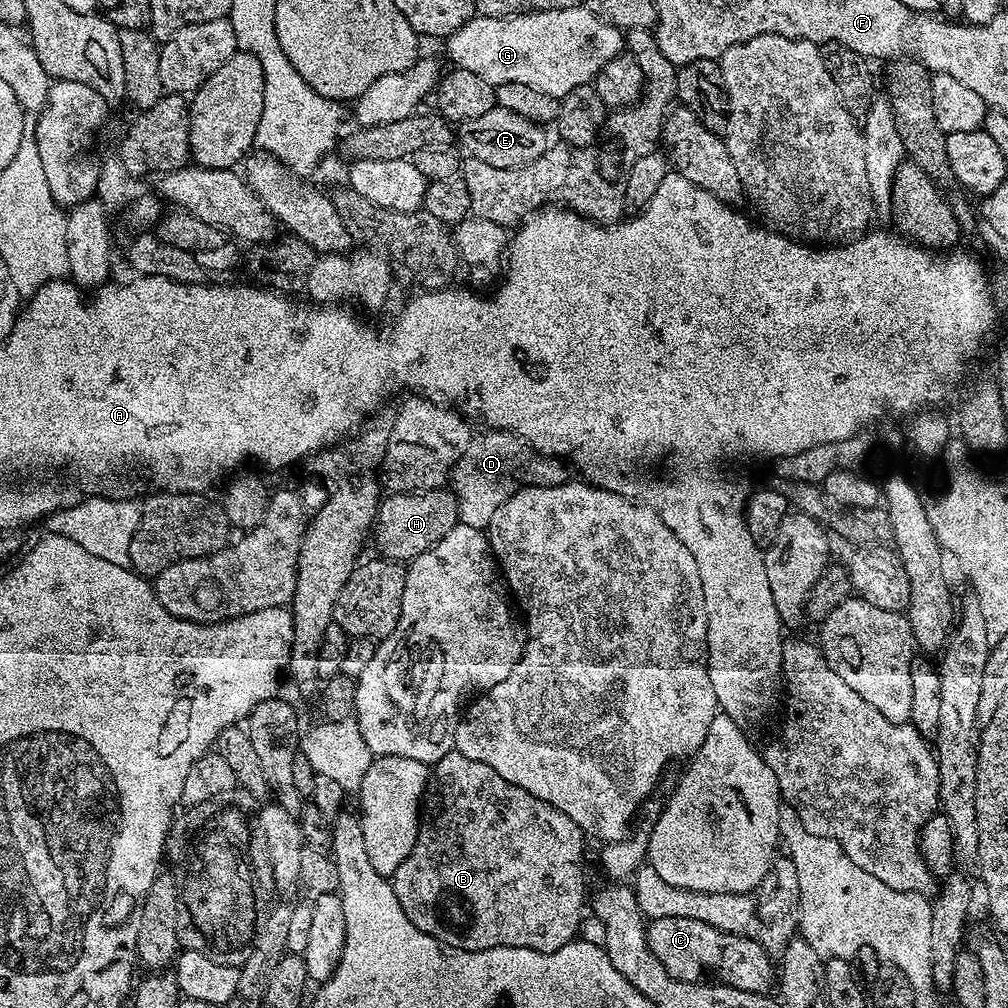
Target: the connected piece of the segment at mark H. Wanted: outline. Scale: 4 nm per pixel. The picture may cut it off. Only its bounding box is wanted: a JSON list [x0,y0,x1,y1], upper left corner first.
[374,487,460,562]

